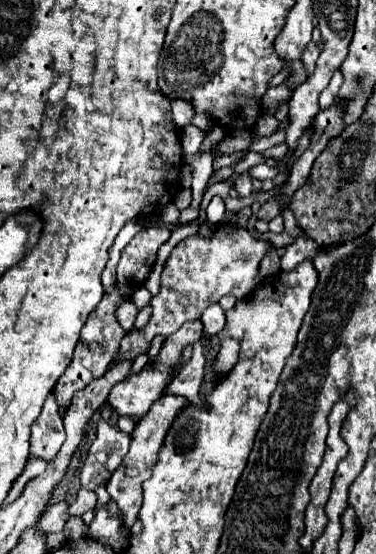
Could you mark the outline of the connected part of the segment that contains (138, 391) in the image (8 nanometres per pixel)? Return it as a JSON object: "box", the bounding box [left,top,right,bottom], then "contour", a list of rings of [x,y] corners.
{"box":[109,319,203,419],"contour":[[[195,319],[195,321],[189,321],[185,323],[177,333],[169,335],[165,341],[163,341],[163,347],[159,351],[159,355],[147,363],[143,367],[143,371],[135,373],[135,375],[129,375],[127,379],[119,381],[113,389],[111,389],[111,395],[109,395],[109,405],[117,411],[119,417],[131,417],[131,419],[141,419],[143,415],[147,415],[149,407],[155,403],[155,399],[159,399],[163,393],[165,393],[165,387],[171,383],[173,379],[173,367],[181,363],[183,359],[183,349],[195,341],[199,341],[203,337],[203,323],[201,319]]]}

